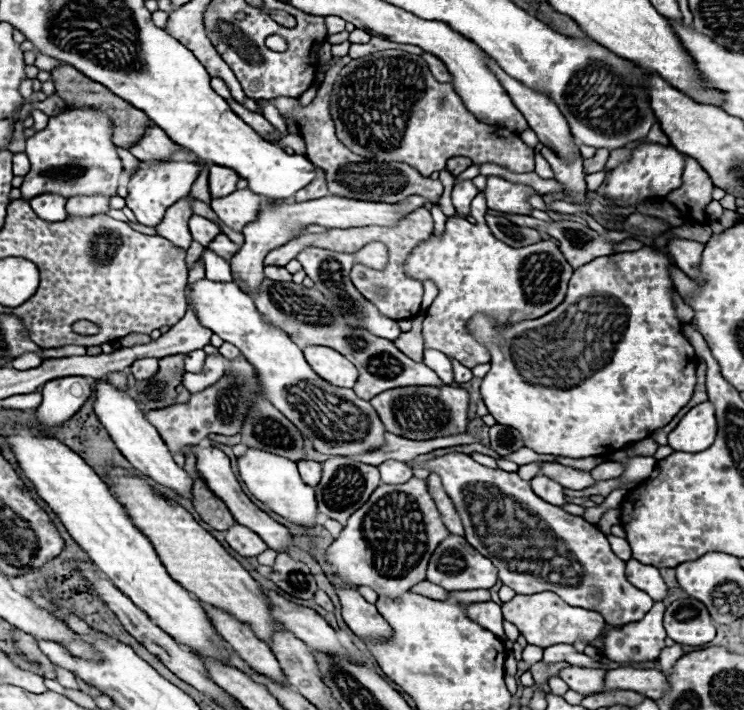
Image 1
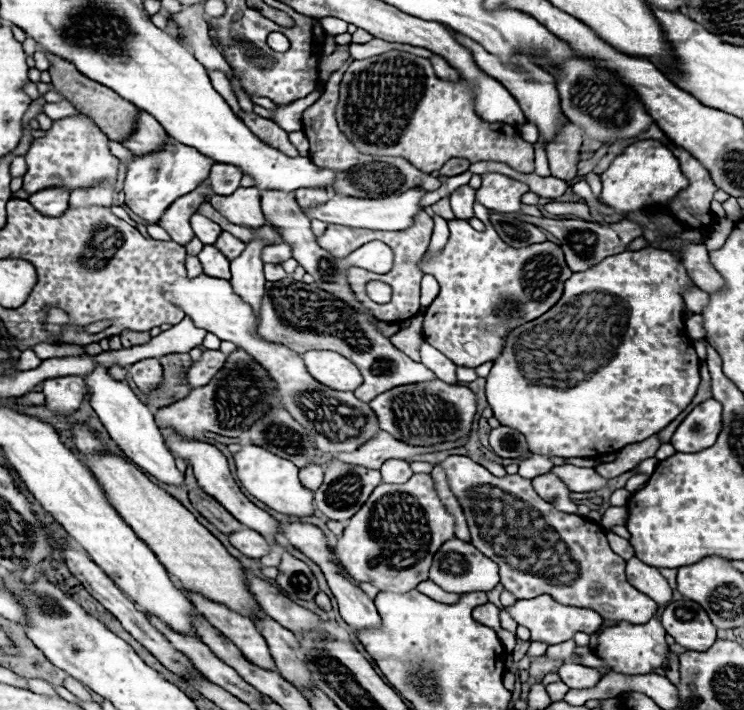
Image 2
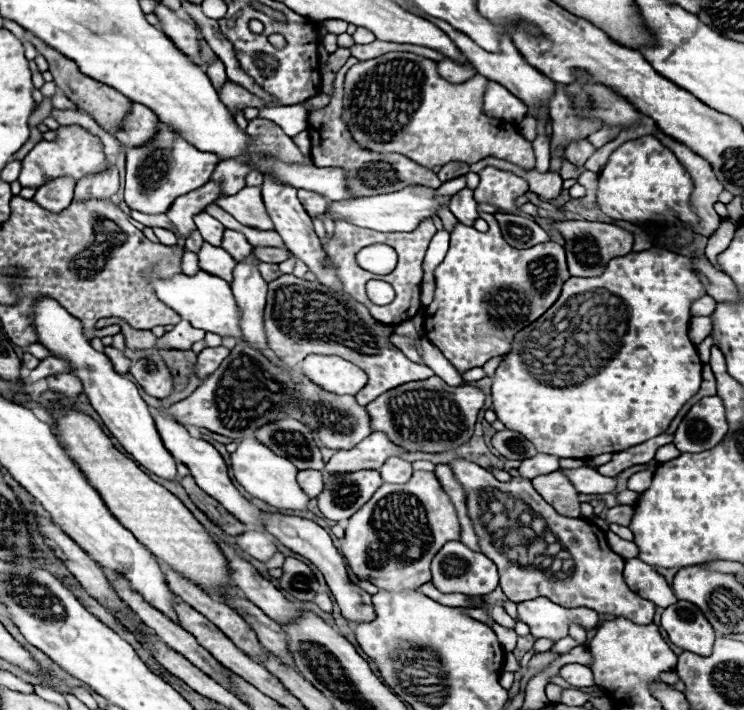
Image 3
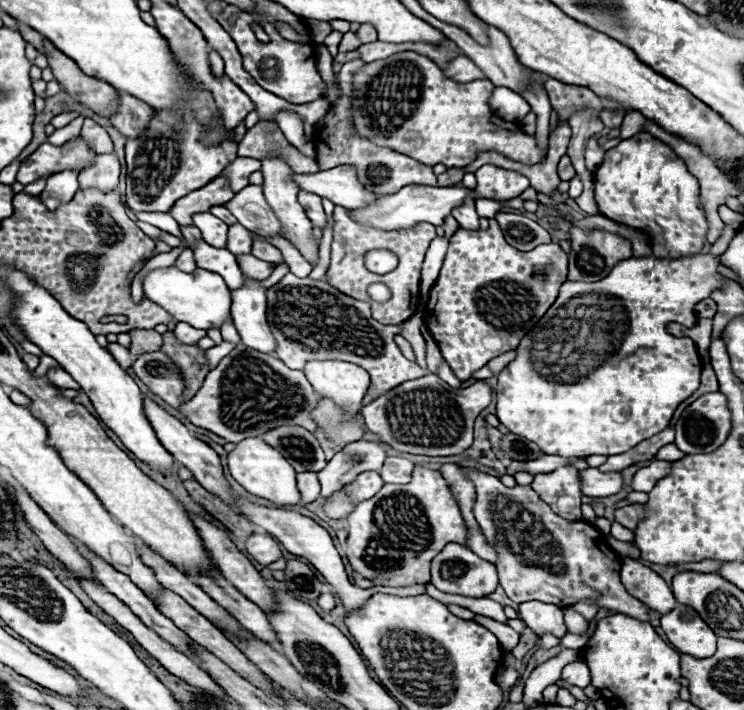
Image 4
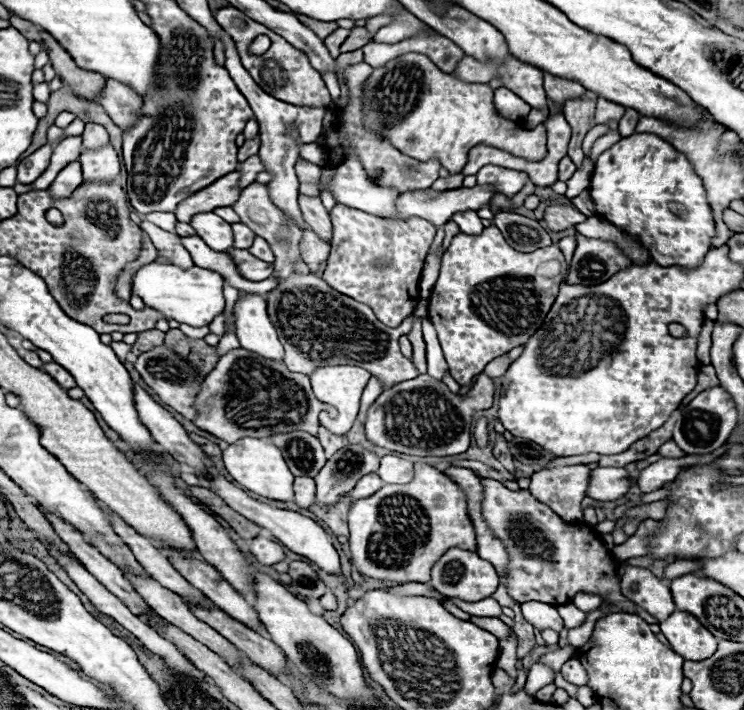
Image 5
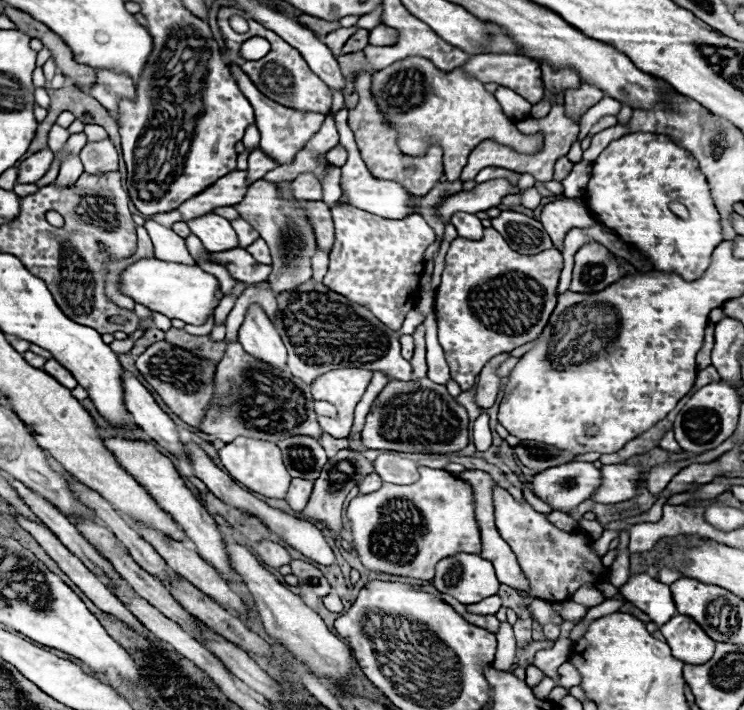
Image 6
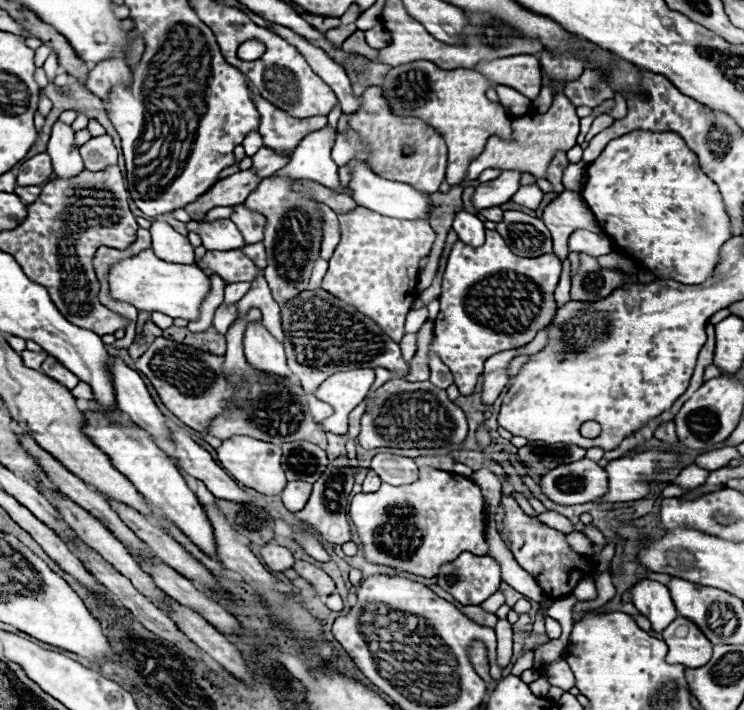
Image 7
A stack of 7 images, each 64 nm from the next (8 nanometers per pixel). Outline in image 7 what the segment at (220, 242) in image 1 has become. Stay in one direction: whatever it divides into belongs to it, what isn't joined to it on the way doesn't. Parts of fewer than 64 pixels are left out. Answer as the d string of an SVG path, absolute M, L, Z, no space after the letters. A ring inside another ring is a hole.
M238 204L238 206L234 206L234 212L232 212L230 220L236 222L236 226L240 228L240 232L244 232L246 244L262 242L266 218L260 212L256 212L252 208L246 208L244 204Z

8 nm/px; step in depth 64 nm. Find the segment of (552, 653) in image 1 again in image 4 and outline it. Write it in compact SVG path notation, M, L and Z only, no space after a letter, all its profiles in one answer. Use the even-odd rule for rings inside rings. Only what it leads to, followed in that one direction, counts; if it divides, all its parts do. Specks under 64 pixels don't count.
M586 630L582 636L580 636L580 634L570 634L570 632L568 632L568 634L560 640L560 646L562 646L562 648L572 648L572 650L578 650L578 648L586 646L588 638L590 638L590 632L588 632L588 630Z

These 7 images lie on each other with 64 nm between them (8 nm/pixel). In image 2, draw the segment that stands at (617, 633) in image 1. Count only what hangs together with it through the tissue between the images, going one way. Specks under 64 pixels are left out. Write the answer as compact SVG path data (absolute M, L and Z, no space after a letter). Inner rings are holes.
M654 616L650 622L646 624L630 624L630 622L618 622L614 626L604 628L598 634L598 644L594 648L594 654L606 662L608 668L598 668L600 676L606 676L610 672L616 674L628 674L628 676L636 676L636 674L652 674L656 668L662 668L664 662L670 658L670 650L668 644L664 640L666 632L660 626L658 616Z

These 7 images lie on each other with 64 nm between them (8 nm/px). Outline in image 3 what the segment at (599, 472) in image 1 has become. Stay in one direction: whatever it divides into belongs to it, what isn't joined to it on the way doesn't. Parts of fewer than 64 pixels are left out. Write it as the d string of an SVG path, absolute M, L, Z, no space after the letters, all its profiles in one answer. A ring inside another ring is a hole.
M660 434L656 438L650 438L648 442L642 442L640 446L632 446L620 454L614 454L612 460L604 466L598 466L598 472L604 476L618 476L622 470L634 466L634 464L646 464L650 460L654 460L654 454L660 446L670 444L674 440L674 434Z

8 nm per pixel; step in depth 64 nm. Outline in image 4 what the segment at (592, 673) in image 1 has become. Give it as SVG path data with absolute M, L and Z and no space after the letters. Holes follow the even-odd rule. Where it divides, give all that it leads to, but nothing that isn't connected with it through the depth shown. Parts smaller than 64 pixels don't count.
M570 662L562 670L562 680L570 682L574 686L586 688L590 684L590 670L588 670L588 666L584 662Z

